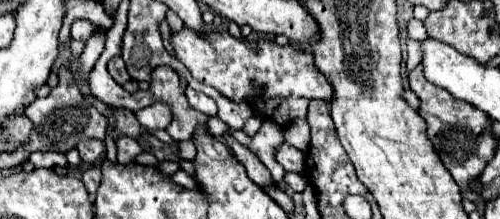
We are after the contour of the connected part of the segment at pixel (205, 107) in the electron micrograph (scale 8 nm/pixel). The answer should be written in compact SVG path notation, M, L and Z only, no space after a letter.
M188 87L188 89L186 89L186 97L188 97L190 105L192 105L194 109L202 111L204 115L216 115L216 103L214 103L214 99L210 99L208 95L198 93L198 91L194 91L194 89Z

